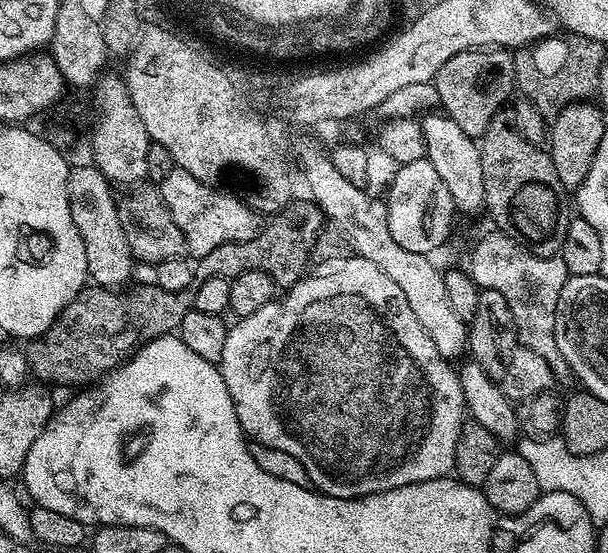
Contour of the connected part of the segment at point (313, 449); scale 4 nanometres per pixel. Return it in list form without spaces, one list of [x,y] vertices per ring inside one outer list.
[[[328,273],[328,297],[308,297],[304,305],[300,305],[300,301],[292,305],[292,301],[280,295],[266,303],[262,311],[254,311],[254,315],[239,318],[235,323],[237,325],[233,324],[226,335],[226,347],[222,347],[218,368],[230,391],[238,423],[255,444],[294,455],[294,459],[302,463],[309,482],[323,496],[352,497],[352,489],[356,489],[356,485],[364,485],[364,481],[372,481],[372,485],[376,485],[376,481],[392,477],[396,469],[404,469],[408,461],[416,461],[416,457],[420,457],[420,449],[428,445],[432,425],[436,425],[436,389],[432,389],[432,377],[428,377],[428,369],[424,369],[424,365],[412,357],[412,349],[400,341],[400,333],[396,333],[396,329],[392,329],[392,321],[384,317],[384,309],[380,309],[380,305],[372,305],[364,293],[356,293],[356,289],[340,289],[340,293],[332,293],[332,276]]]

